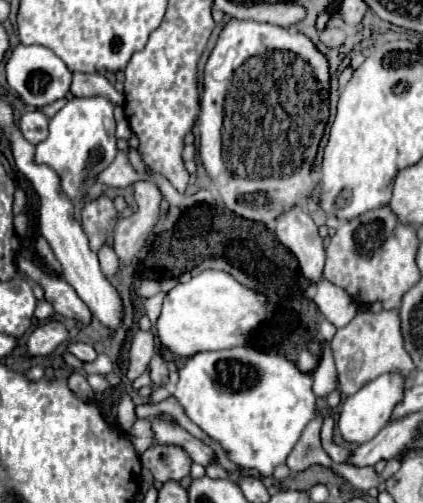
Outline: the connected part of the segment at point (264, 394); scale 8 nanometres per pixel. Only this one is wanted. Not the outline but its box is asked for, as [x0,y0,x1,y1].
[174,346,316,478]

